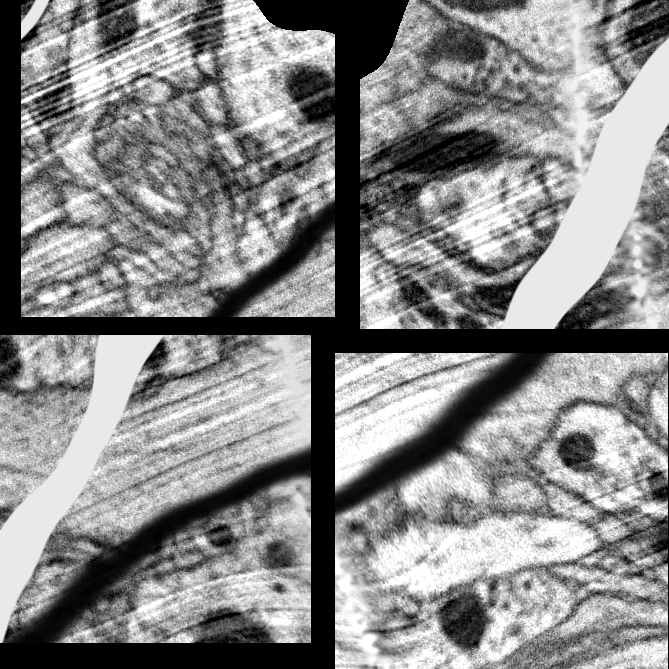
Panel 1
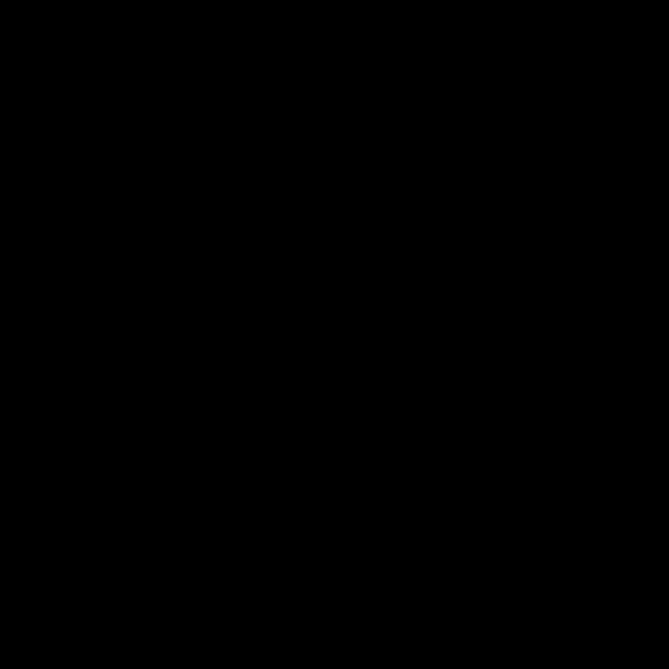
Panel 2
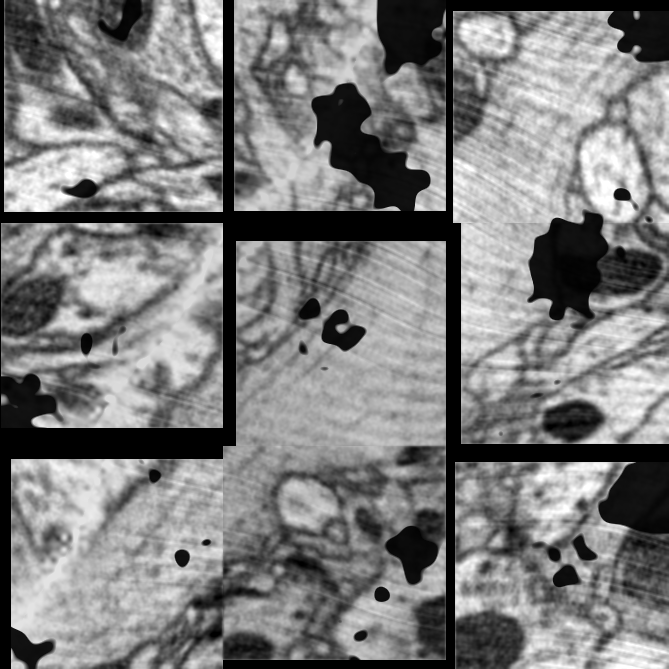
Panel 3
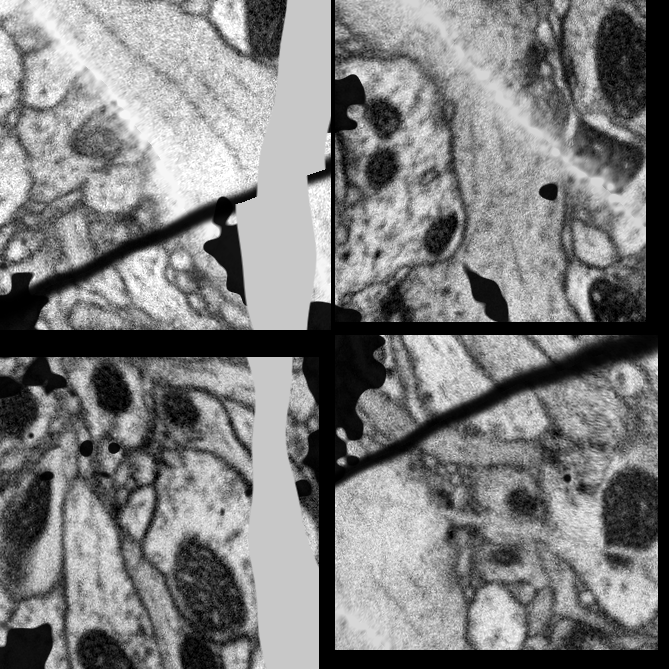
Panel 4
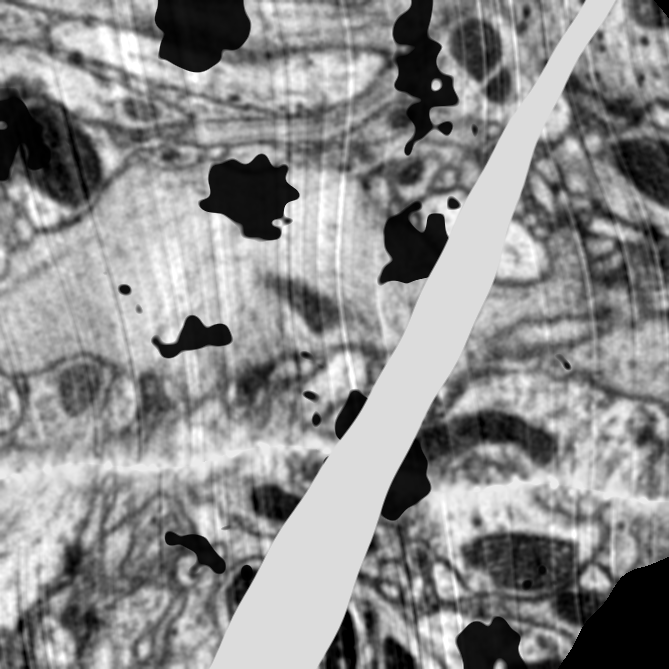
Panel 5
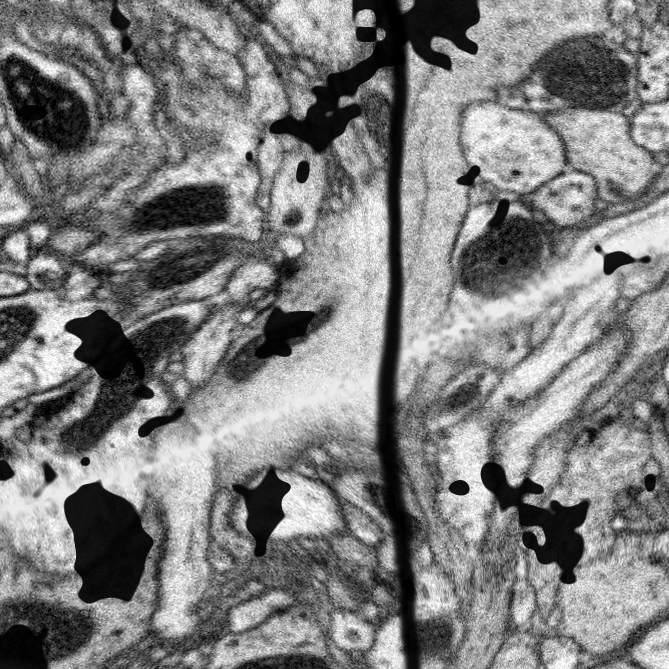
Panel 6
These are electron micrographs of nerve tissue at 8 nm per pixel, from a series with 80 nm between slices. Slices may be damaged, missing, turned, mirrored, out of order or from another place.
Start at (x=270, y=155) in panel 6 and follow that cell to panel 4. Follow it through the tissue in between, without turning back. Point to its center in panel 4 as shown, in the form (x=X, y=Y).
(x=104, y=280)

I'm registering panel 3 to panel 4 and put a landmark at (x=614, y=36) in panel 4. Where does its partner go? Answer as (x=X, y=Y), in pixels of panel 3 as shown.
(x=245, y=650)

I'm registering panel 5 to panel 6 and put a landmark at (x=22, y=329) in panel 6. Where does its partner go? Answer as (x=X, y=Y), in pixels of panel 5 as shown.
(x=475, y=539)

